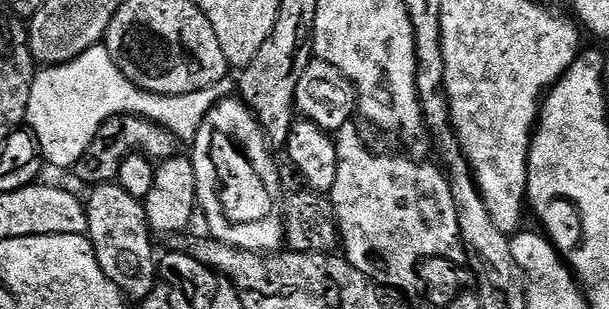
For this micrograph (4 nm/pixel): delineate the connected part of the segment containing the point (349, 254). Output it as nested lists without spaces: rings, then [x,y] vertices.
[[[356,123],[343,125],[341,129],[335,130],[334,140],[338,151],[338,179],[334,179],[330,200],[332,202],[332,210],[336,213],[336,226],[340,228],[343,256],[355,269],[362,271],[377,286],[383,287],[385,290],[387,290],[386,288],[397,289],[400,293],[408,293],[412,288],[414,290],[417,288],[418,266],[427,257],[445,257],[457,263],[465,260],[464,244],[458,231],[458,211],[454,211],[454,195],[450,195],[450,183],[439,164],[427,165],[424,161],[411,161],[408,157],[395,157],[392,153],[375,153],[368,146],[368,141],[364,138],[363,131],[356,126]]]

